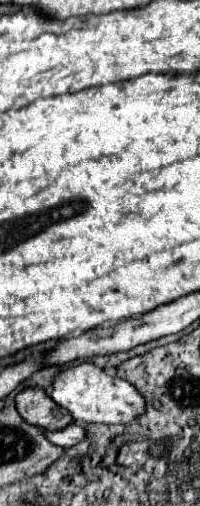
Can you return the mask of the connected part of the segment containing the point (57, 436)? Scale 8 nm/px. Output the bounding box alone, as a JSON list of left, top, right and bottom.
[44,423,86,449]

